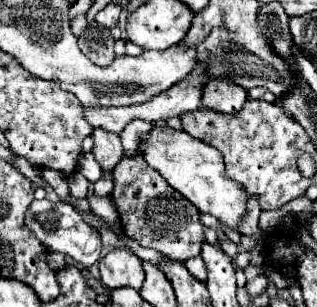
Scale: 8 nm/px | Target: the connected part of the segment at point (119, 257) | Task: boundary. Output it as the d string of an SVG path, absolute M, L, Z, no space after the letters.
M113 249L99 259L99 271L103 285L109 289L133 287L139 291L145 279L141 259L123 249Z

